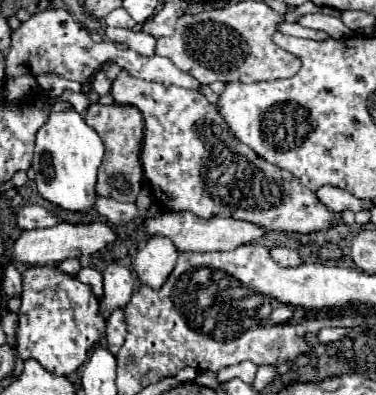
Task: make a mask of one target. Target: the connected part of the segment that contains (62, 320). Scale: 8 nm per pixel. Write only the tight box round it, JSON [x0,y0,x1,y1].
[16,265,106,375]

